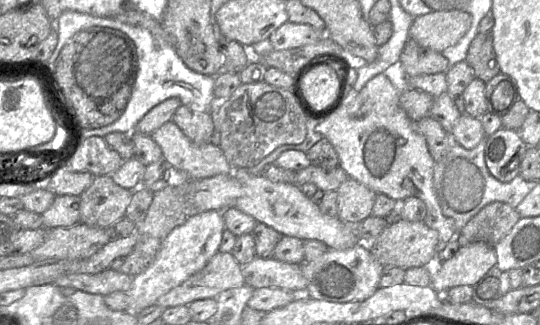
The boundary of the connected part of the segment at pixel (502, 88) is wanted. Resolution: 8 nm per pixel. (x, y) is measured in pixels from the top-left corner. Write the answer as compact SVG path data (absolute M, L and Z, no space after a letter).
M500 73L487 82L488 112L503 116L520 100L516 80Z

